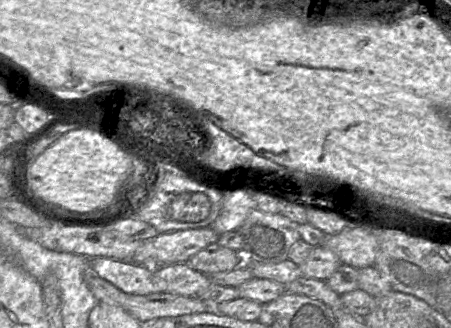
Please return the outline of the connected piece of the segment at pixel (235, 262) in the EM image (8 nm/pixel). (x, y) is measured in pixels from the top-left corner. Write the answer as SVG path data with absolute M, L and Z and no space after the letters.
M216 242L197 252L187 263L204 274L213 274L242 265L242 255Z

